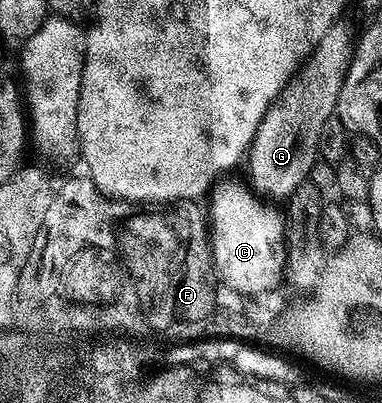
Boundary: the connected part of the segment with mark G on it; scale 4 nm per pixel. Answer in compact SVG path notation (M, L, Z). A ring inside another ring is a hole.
M336 24L329 28L329 32L321 38L321 44L311 53L301 69L291 77L287 87L277 96L277 100L273 100L261 124L257 124L255 138L251 141L251 148L245 159L248 178L246 181L250 189L264 199L286 200L290 198L296 188L308 181L311 169L317 163L321 128L325 120L336 117L341 84L347 75L347 65L351 63L351 39L349 40L341 27L342 25Z

